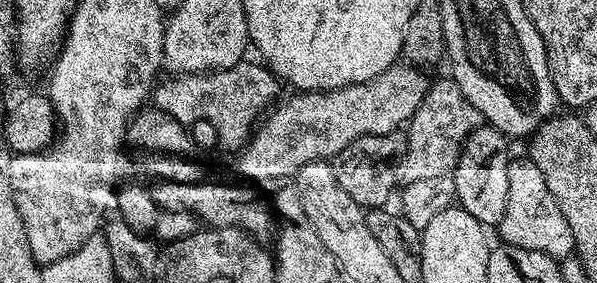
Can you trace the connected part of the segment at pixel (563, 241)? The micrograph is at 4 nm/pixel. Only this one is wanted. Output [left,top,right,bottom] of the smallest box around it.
[497,158,574,258]

